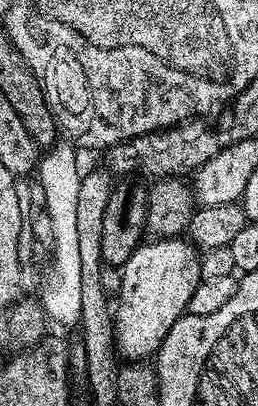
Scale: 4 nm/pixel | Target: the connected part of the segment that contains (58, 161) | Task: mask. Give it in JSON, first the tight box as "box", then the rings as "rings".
{"box":[36,142,82,328],"rings":[[[57,142],[41,156],[36,169],[46,199],[44,209],[54,228],[52,275],[44,281],[44,293],[40,295],[40,302],[53,322],[55,320],[64,327],[73,328],[79,324],[82,301],[82,265],[78,246],[78,194],[82,169],[78,167],[75,152],[77,150],[73,144]]]}

